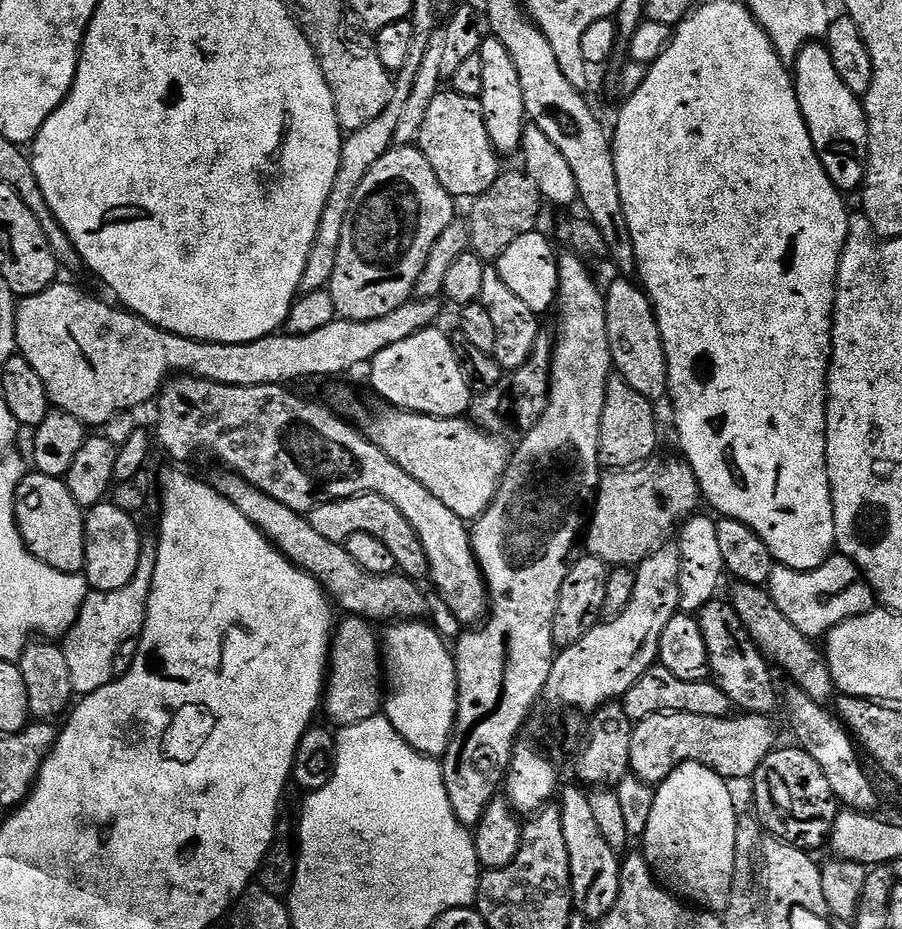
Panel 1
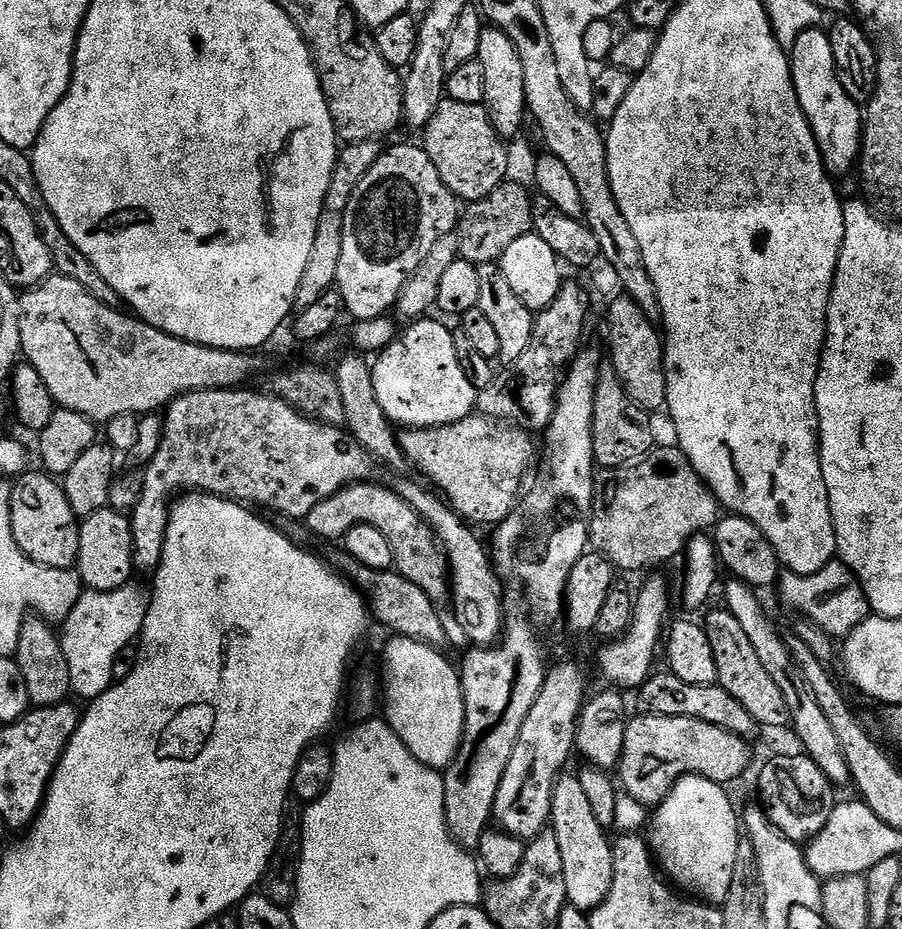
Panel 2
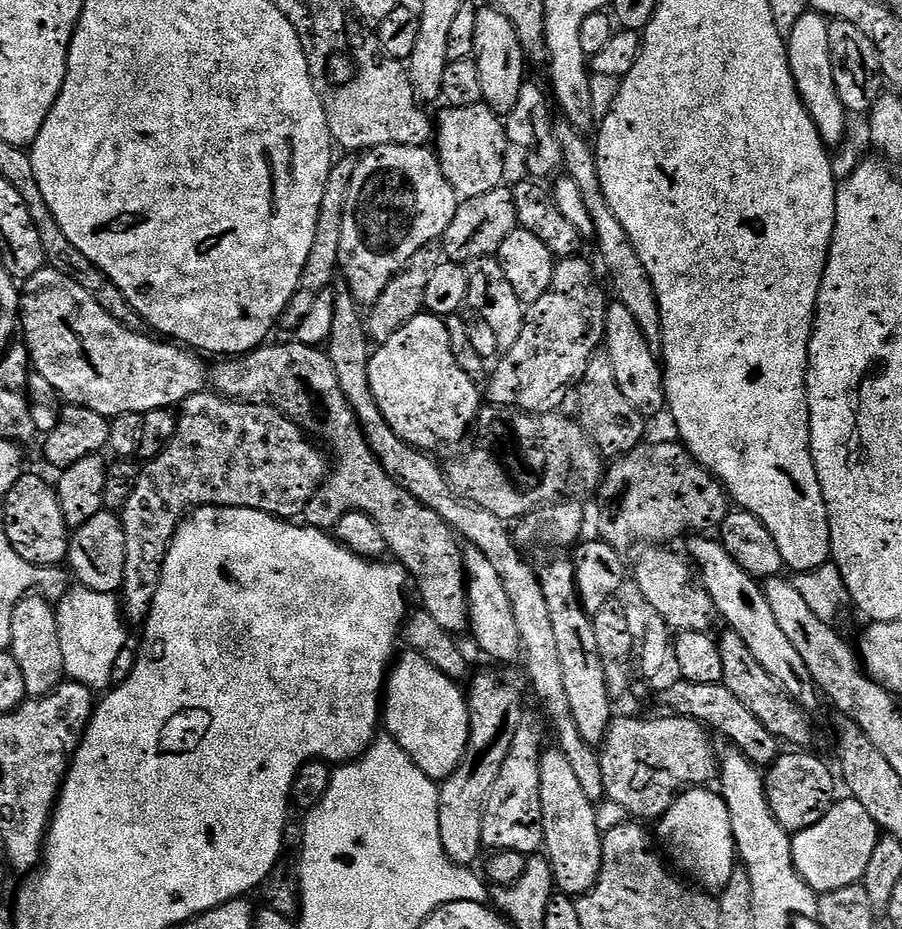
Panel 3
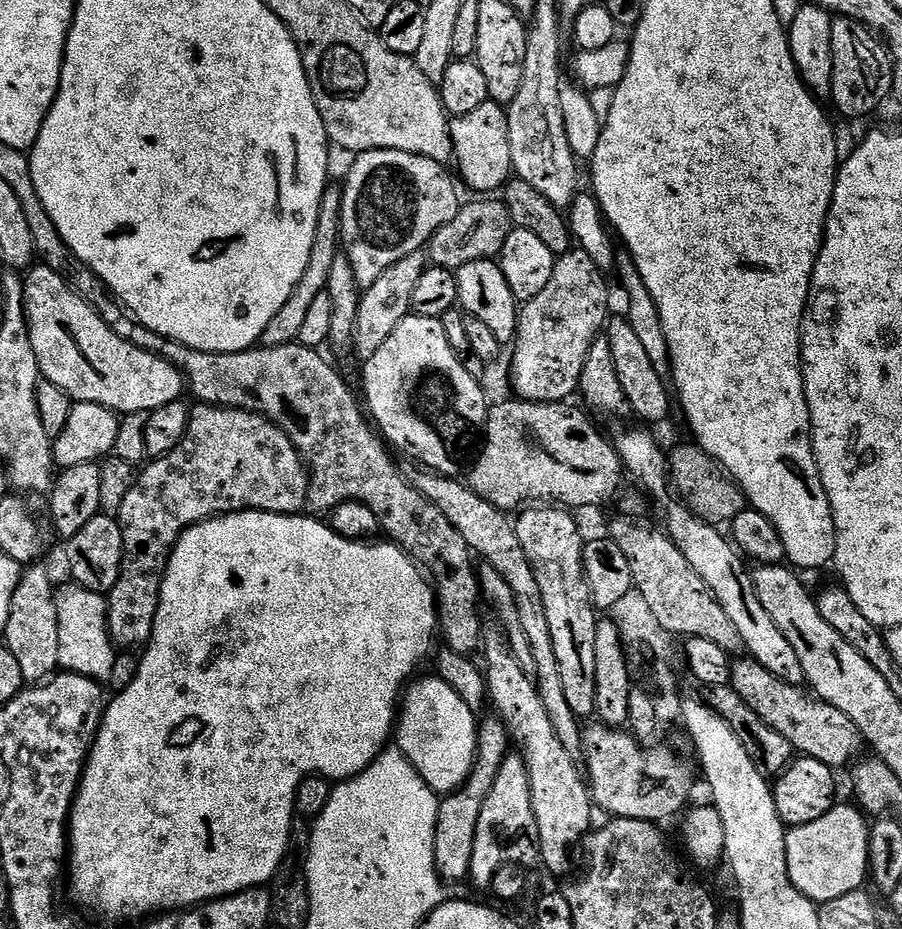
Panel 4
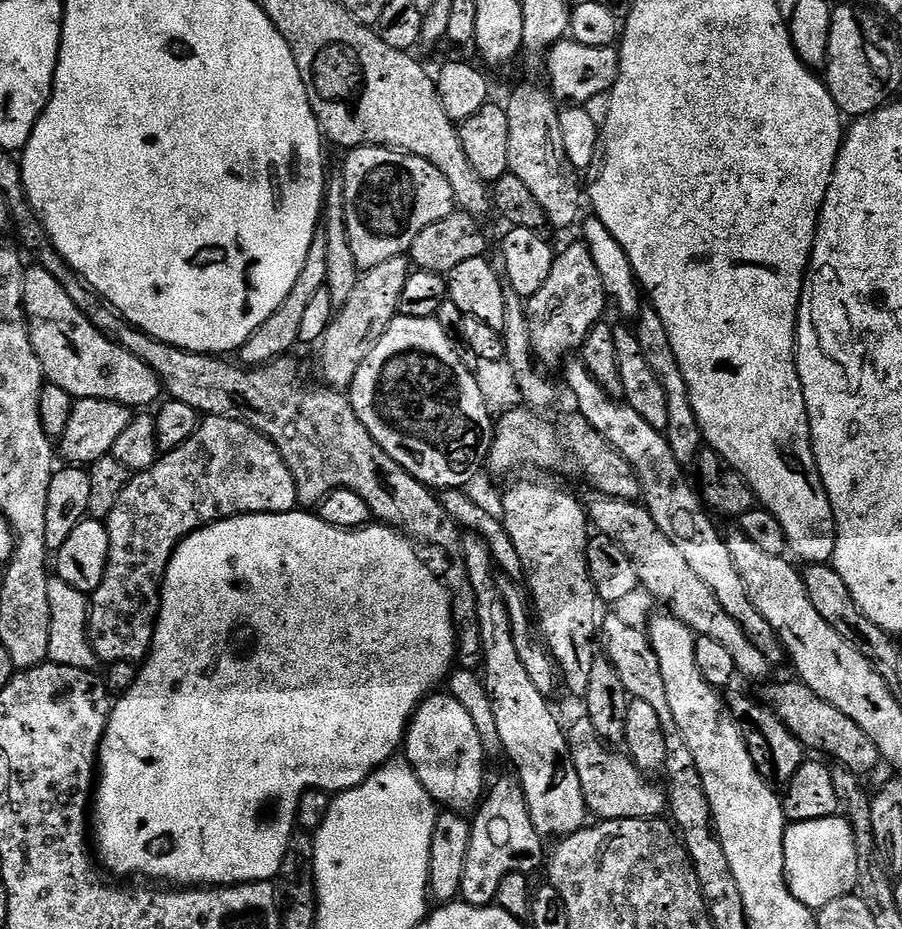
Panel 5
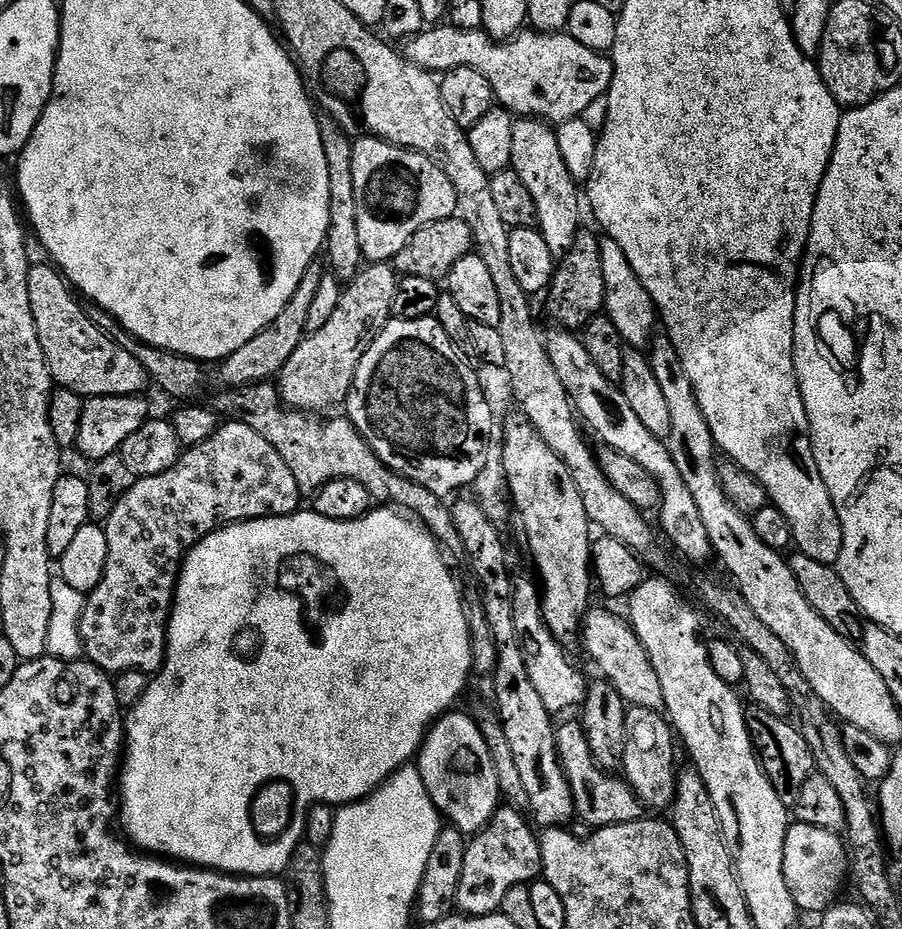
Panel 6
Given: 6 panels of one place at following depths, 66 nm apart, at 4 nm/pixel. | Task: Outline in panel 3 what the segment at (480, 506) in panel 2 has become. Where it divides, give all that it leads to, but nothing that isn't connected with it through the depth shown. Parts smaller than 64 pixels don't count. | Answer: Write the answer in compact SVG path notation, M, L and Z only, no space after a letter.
M515 406L481 407L478 417L480 437L465 460L456 460L452 465L447 465L449 482L464 499L482 506L482 510L490 510L490 514L498 514L498 518L506 522L519 521L529 512L567 497L564 496L567 492L595 493L604 479L605 461L600 451L592 445L592 439L584 431L583 423L579 419L571 420L564 414L560 410L546 414L521 412Z

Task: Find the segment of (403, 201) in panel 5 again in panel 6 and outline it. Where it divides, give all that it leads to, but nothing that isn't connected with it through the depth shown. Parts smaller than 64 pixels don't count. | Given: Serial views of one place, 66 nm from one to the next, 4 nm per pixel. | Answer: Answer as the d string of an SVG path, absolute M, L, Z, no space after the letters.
M362 136L353 143L354 150L354 202L358 204L358 243L362 246L362 254L365 261L368 262L392 262L395 261L402 249L406 246L406 242L410 242L410 238L414 238L414 234L418 234L418 230L422 230L422 226L430 226L439 220L450 220L456 216L456 195L454 194L454 186L450 186L450 178L446 178L446 174L438 165L430 158L426 158L420 152L414 152L411 148L397 148L395 144L388 144L384 140L377 140L375 136Z

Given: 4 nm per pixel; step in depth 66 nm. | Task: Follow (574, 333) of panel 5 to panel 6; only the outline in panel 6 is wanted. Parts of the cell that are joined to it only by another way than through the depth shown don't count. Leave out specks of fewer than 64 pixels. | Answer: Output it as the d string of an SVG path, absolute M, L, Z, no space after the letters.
M581 230L574 238L567 256L559 261L552 286L546 293L548 312L564 330L580 330L603 309L606 282L602 279L601 237L595 231Z

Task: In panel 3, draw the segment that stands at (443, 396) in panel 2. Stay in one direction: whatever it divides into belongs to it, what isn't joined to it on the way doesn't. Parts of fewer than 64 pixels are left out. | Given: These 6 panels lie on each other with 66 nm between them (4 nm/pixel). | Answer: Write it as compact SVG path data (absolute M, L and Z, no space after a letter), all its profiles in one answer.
M421 314L410 318L406 326L398 329L372 353L370 390L374 390L374 398L378 398L378 410L382 410L386 422L390 422L390 430L394 430L398 438L422 452L437 454L443 448L458 443L467 434L468 427L477 423L482 407L482 392L476 388L479 388L477 381L468 377L454 358L448 326L441 317Z

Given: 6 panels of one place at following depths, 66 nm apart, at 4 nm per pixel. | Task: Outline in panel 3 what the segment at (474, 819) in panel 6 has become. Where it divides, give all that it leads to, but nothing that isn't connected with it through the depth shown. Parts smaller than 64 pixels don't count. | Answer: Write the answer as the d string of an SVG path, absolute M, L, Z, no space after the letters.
M411 650L405 651L405 656L391 665L386 681L386 695L382 700L382 724L386 729L387 735L406 750L406 754L426 774L437 782L443 782L458 770L462 758L466 754L466 746L470 738L470 718L468 717L468 702L461 685L450 679L438 666L434 666L421 656L419 652Z

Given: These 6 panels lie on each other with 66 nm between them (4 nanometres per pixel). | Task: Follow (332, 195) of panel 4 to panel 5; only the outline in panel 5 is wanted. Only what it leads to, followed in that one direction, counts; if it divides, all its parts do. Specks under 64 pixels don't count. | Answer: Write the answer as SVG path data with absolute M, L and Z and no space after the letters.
M320 230L317 231L314 242L310 242L310 254L306 254L306 266L302 266L302 274L298 274L298 282L294 282L294 290L286 294L286 302L282 302L282 306L278 306L278 310L274 310L274 314L270 314L270 318L266 318L266 322L258 326L258 330L254 330L254 334L250 334L248 341L238 349L239 363L249 368L259 368L261 364L287 357L291 353L288 351L300 344L298 329L302 327L302 313L306 310L306 305L313 300L314 294L318 294L318 290L324 287L326 287L326 234Z

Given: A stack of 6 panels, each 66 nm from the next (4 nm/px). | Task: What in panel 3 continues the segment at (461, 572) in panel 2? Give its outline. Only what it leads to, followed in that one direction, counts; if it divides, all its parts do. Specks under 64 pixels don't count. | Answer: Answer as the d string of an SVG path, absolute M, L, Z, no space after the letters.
M471 546L464 548L464 575L468 578L468 626L470 636L488 656L496 660L512 660L521 655L518 625L514 623L514 606L502 586L502 578L494 570L494 565L486 559L482 550Z

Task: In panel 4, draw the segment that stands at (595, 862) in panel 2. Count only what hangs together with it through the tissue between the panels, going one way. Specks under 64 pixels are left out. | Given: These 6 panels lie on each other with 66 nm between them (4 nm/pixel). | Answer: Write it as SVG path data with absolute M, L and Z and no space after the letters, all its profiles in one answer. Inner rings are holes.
M499 623L484 624L482 637L482 671L488 684L491 707L496 707L499 719L508 726L511 739L522 750L528 763L530 790L534 802L534 818L540 835L540 860L556 876L564 876L572 868L572 851L589 835L590 814L593 806L590 789L578 767L577 761L566 752L554 732L550 717L539 697L535 679L522 670L518 658L510 650ZM576 766L578 769L576 769ZM580 771L580 772L579 772ZM577 843L577 844L576 844Z

